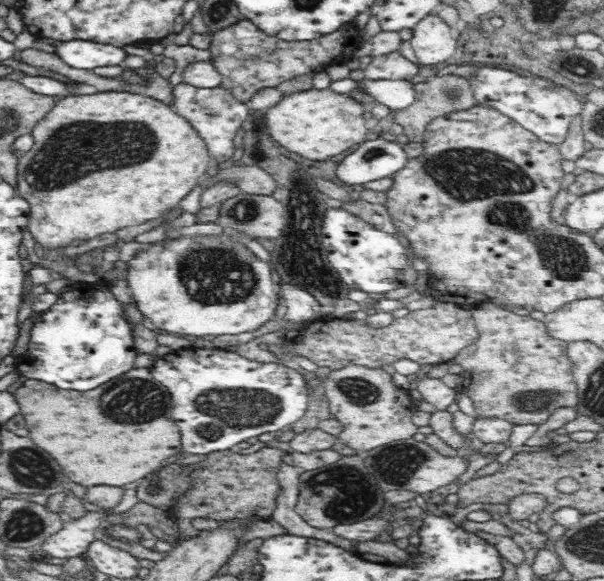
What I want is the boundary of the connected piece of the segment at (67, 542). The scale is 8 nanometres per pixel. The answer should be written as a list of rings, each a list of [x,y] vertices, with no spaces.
[[[89,512],[78,520],[66,522],[62,530],[41,544],[42,560],[62,565],[66,559],[84,556],[90,544],[95,541],[94,531],[102,525],[106,515],[107,512]]]

